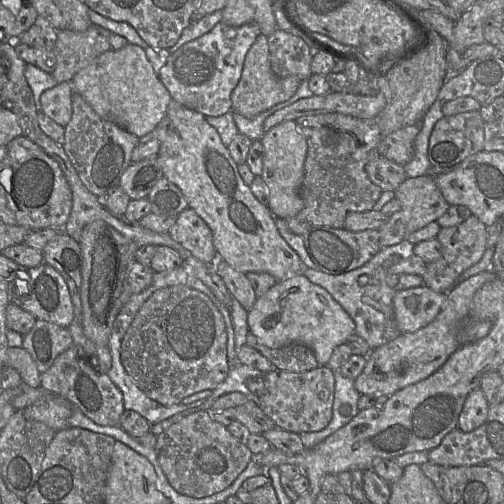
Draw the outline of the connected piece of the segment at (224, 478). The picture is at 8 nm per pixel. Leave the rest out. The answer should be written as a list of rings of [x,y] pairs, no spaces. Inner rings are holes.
[[[205,410],[183,417],[158,435],[155,450],[159,464],[171,486],[180,494],[194,498],[204,498],[223,491],[234,482],[253,459],[253,453],[248,446],[235,438],[224,425],[215,422],[210,412]]]

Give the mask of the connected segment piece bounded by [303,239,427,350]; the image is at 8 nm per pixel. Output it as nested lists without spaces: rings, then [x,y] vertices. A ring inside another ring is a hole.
[[[407,239],[396,245],[382,248],[368,263],[353,271],[340,274],[329,275],[321,271],[313,270],[303,266],[303,275],[313,284],[316,284],[329,292],[329,294],[343,307],[355,323],[355,334],[364,339],[369,347],[374,350],[398,337],[399,331],[393,308],[393,298],[395,289],[386,283],[386,279],[393,275],[416,274],[423,277],[427,264],[414,253],[414,245]]]

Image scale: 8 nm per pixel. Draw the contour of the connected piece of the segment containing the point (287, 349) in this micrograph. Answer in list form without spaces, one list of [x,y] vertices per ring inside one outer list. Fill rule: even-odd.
[[[249,332],[246,345],[260,352],[278,370],[299,373],[319,367],[314,352],[302,344],[290,344],[282,348],[272,349],[260,343],[257,337]]]

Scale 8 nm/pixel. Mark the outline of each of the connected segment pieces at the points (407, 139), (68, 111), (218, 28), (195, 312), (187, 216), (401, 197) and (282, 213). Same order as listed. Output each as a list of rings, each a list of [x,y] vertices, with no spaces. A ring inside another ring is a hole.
[[[420,120],[388,134],[379,143],[378,155],[404,166],[413,157],[414,141],[422,126],[423,120]]]
[[[70,82],[58,83],[41,94],[42,113],[65,128],[72,117],[72,97]]]
[[[221,21],[203,36],[175,50],[170,50],[165,65],[158,73],[158,78],[169,91],[173,101],[182,106],[199,112],[205,117],[218,117],[226,114],[232,110],[231,94],[241,78],[245,56],[260,33],[260,29],[255,24],[232,27]]]
[[[184,285],[156,290],[141,306],[122,339],[121,361],[135,384],[164,406],[180,404],[185,397],[200,391],[213,391],[230,371],[224,319],[211,300],[198,290]]]
[[[193,209],[178,214],[168,234],[199,260],[215,264],[218,259],[212,231]]]
[[[431,176],[407,178],[395,190],[394,197],[406,214],[407,236],[436,222],[450,206]]]
[[[295,121],[282,122],[269,129],[260,140],[263,145],[262,180],[267,186],[268,208],[275,218],[288,220],[303,208],[299,189],[304,176],[307,142],[298,131]]]

